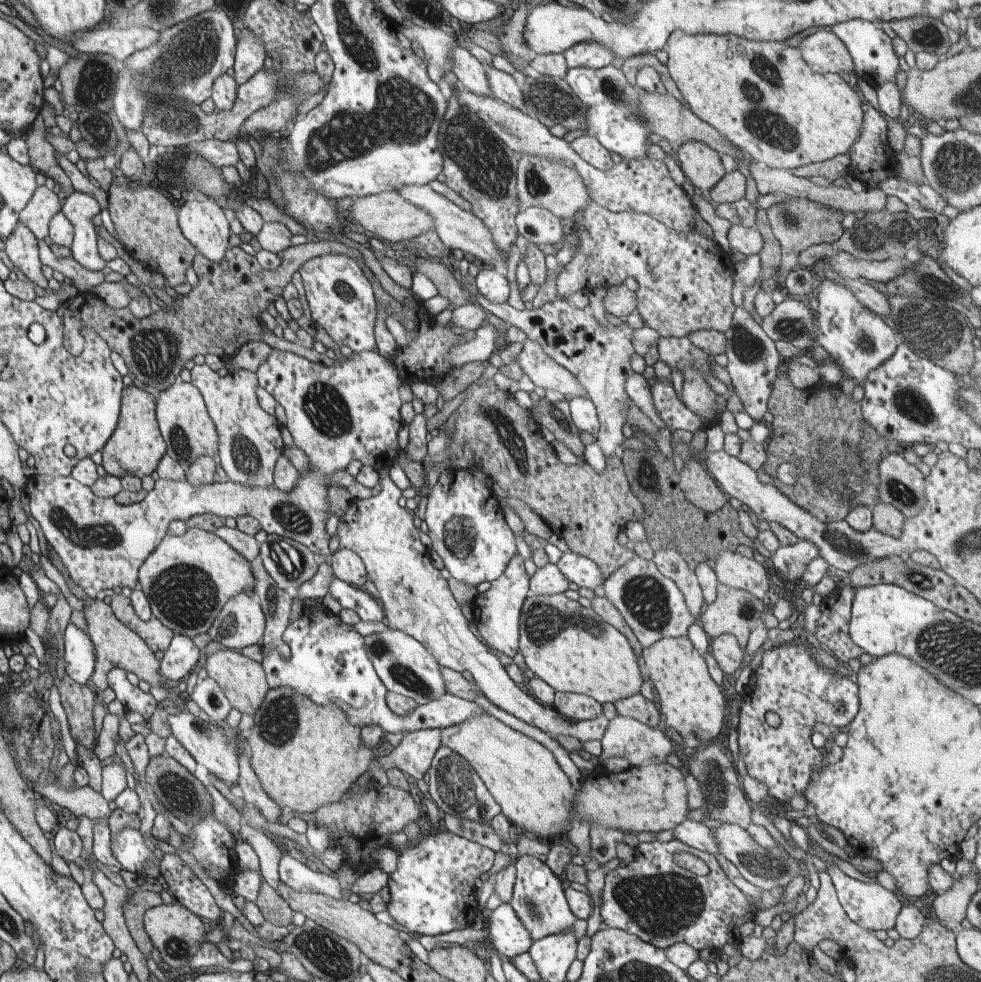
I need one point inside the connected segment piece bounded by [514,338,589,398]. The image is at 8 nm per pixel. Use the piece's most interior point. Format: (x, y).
(544, 373)

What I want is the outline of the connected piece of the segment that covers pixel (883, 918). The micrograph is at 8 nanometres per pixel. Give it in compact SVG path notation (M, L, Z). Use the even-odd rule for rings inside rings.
M827 864L824 867L831 877L840 905L852 922L868 931L887 931L895 928L902 906L899 896L896 896L895 892L890 892L876 882L866 883L850 878L836 868L836 864Z

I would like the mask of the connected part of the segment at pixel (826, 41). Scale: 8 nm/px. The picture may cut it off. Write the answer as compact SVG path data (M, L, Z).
M818 30L799 44L800 54L818 74L835 73L847 77L855 72L852 56L832 30Z

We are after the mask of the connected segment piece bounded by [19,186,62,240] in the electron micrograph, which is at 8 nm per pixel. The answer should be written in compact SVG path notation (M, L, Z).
M38 186L28 204L20 212L20 224L24 224L37 240L44 240L48 234L50 220L61 212L62 204L56 191Z

